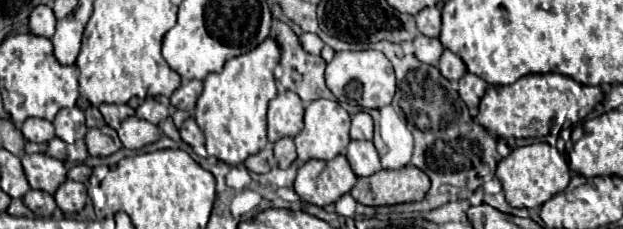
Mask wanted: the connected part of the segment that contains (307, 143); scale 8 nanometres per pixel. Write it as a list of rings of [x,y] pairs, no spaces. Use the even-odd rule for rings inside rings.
[[[316,99],[316,101],[312,101],[306,107],[306,113],[304,113],[304,127],[294,137],[298,159],[300,161],[334,159],[336,155],[344,155],[346,147],[350,143],[348,129],[350,129],[350,115],[346,113],[346,109],[342,109],[338,105],[338,101],[328,101],[328,99]]]

